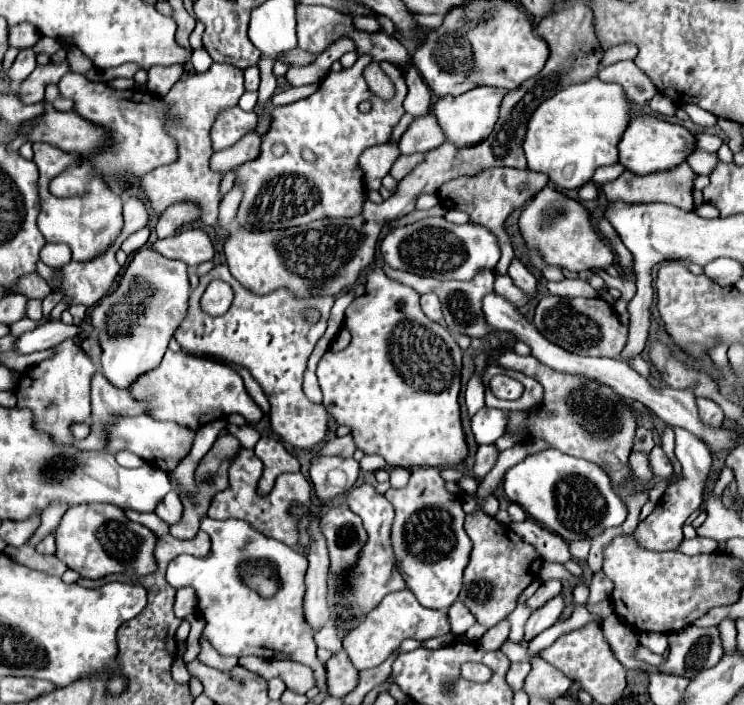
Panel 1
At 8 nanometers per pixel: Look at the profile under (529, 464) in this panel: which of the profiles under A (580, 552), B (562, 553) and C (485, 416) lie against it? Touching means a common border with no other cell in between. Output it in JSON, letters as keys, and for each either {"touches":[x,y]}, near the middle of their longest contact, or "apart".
{"A":{"touches":[579,540]},"B":{"touches":[548,528]},"C":"apart"}

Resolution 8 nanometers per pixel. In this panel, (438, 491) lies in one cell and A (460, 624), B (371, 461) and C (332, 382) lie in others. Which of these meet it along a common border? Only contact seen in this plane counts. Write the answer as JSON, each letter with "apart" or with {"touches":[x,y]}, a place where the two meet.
{"A":{"touches":[451,604]},"B":"apart","C":{"touches":[425,466]}}

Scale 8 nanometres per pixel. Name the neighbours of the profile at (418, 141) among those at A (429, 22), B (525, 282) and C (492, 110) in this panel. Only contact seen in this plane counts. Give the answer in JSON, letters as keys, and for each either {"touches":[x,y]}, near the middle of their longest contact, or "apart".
{"A":"apart","B":"apart","C":{"touches":[439,124]}}

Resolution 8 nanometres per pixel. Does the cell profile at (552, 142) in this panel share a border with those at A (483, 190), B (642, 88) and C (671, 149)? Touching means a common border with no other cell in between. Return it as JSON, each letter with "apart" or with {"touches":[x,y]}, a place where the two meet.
{"A":{"touches":[540,172]},"B":{"touches":[618,84]},"C":{"touches":[621,138]}}

